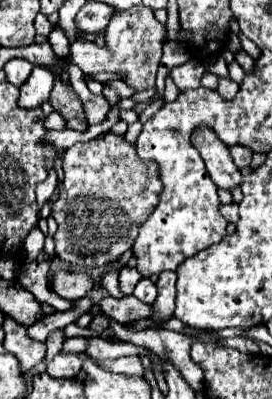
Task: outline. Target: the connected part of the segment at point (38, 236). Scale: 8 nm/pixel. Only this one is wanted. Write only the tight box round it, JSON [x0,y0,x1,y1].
[22,227,44,263]

